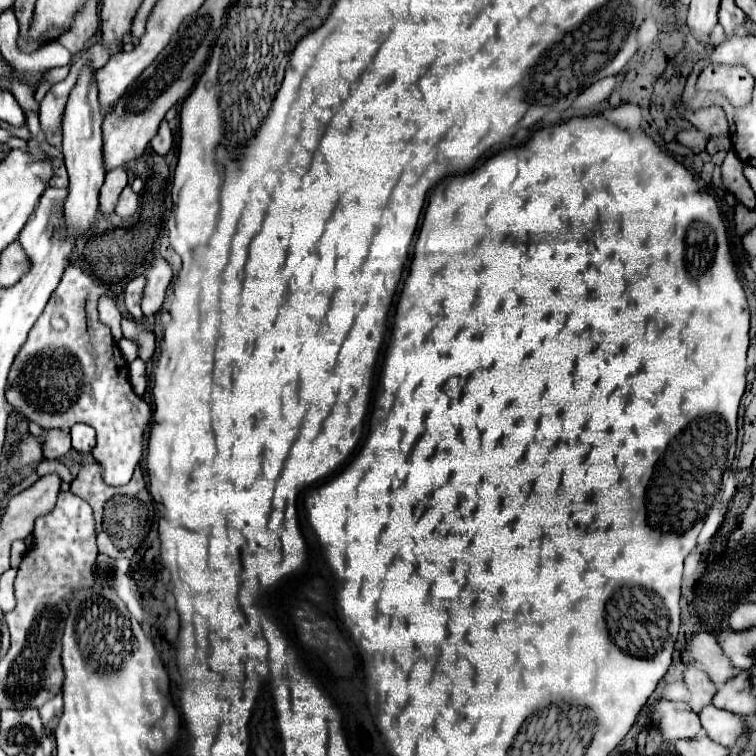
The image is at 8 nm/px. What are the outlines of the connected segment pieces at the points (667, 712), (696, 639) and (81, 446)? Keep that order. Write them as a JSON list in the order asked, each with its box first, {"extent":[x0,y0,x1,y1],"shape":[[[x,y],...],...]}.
[{"extent":[651,699,701,741],"shape":[[[659,699],[651,703],[651,721],[661,731],[665,741],[693,739],[701,731],[697,713],[687,703]]]},{"extent":[687,633,735,685],"shape":[[[695,633],[687,643],[687,651],[715,685],[723,685],[727,679],[735,677],[735,669],[727,663],[723,651],[719,651],[719,643],[715,643],[715,635]]]},{"extent":[71,423,95,453],"shape":[[[77,423],[71,427],[71,439],[73,439],[73,449],[79,453],[91,453],[95,447],[95,431],[89,425]]]}]

